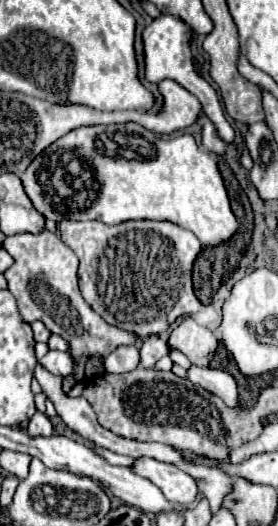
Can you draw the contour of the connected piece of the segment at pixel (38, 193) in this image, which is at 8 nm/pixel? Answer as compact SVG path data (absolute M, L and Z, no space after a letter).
M137 123L73 129L31 161L25 173L21 173L21 181L33 207L45 219L59 223L73 217L73 209L57 209L49 203L49 183L45 183L45 177L41 179L47 159L59 151L73 151L99 181L99 197L89 207L75 209L75 219L97 219L105 225L119 225L129 219L173 221L193 231L197 239L209 247L227 241L239 227L217 169L217 157L199 149L191 135L165 139Z

